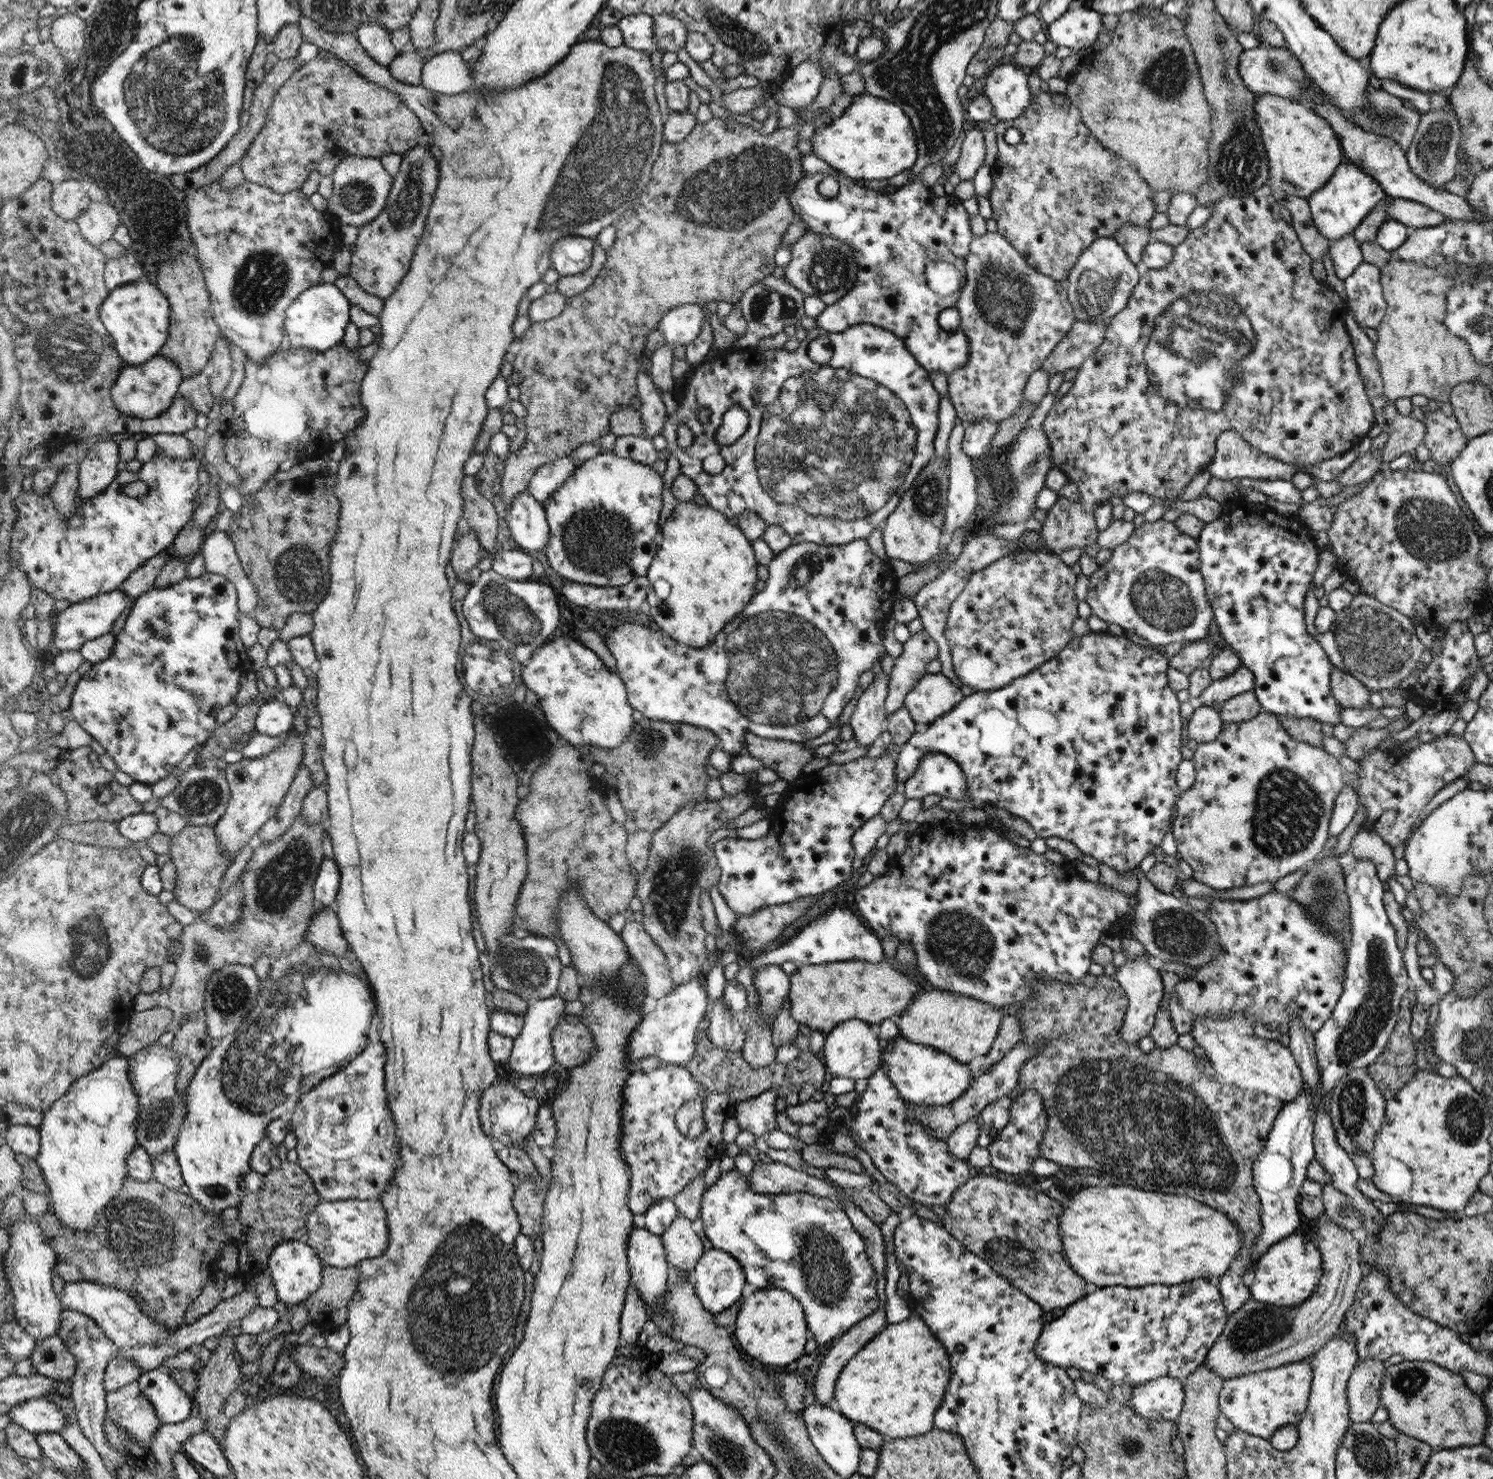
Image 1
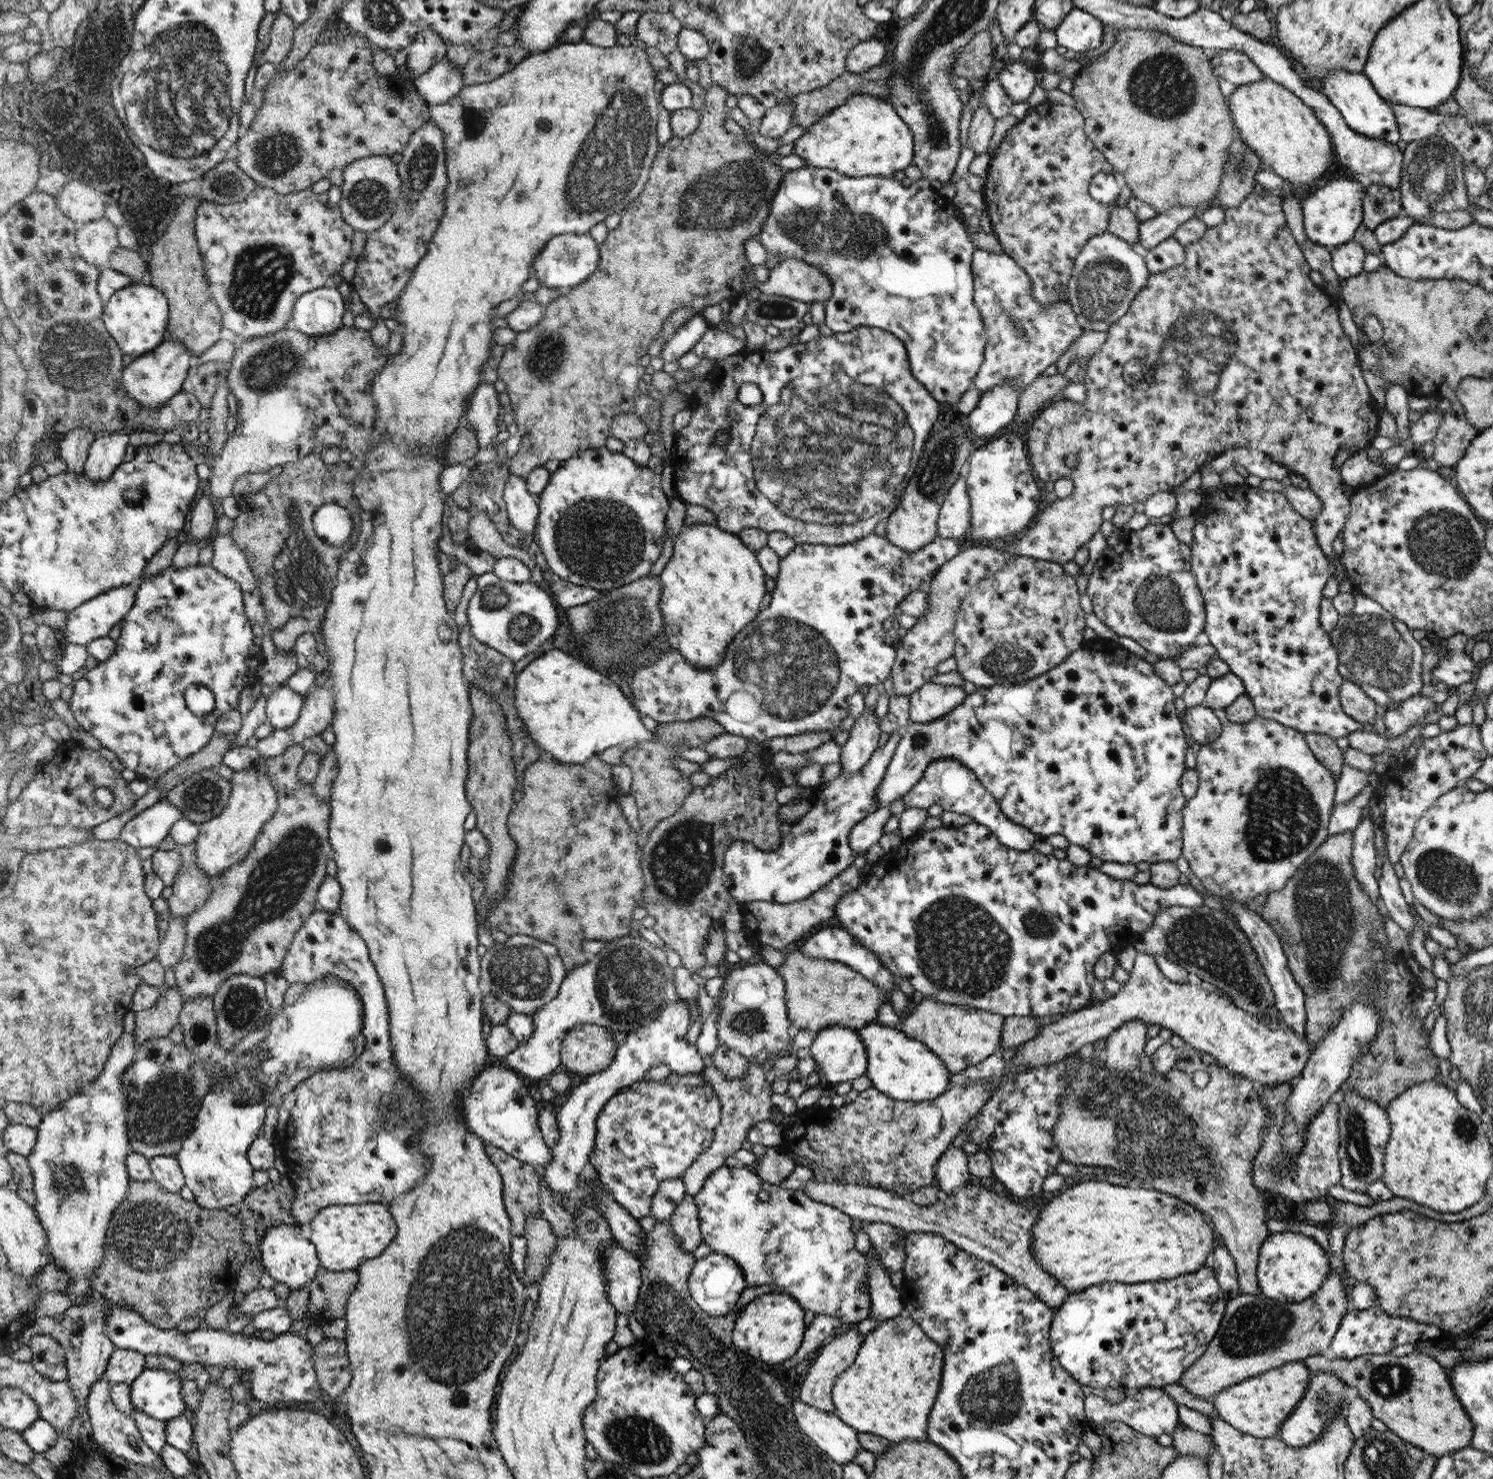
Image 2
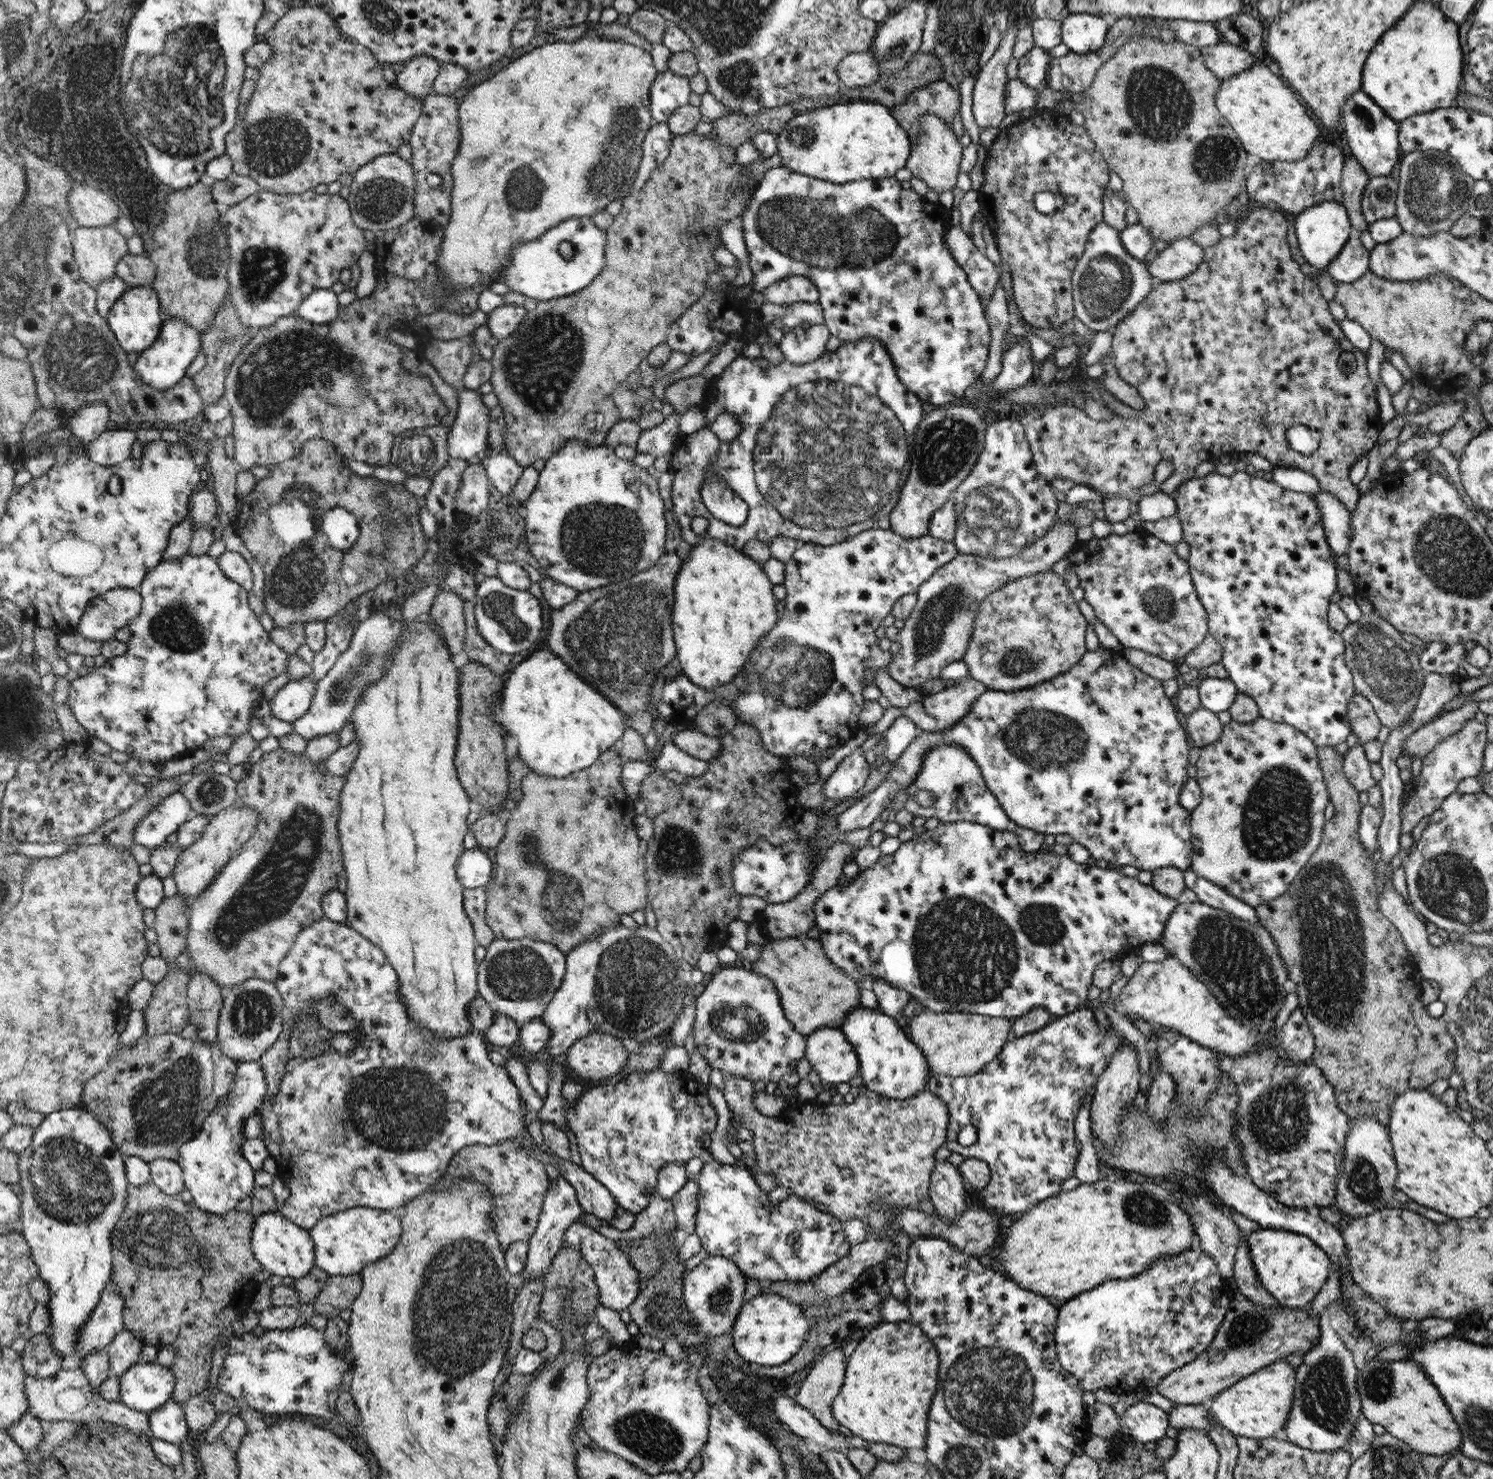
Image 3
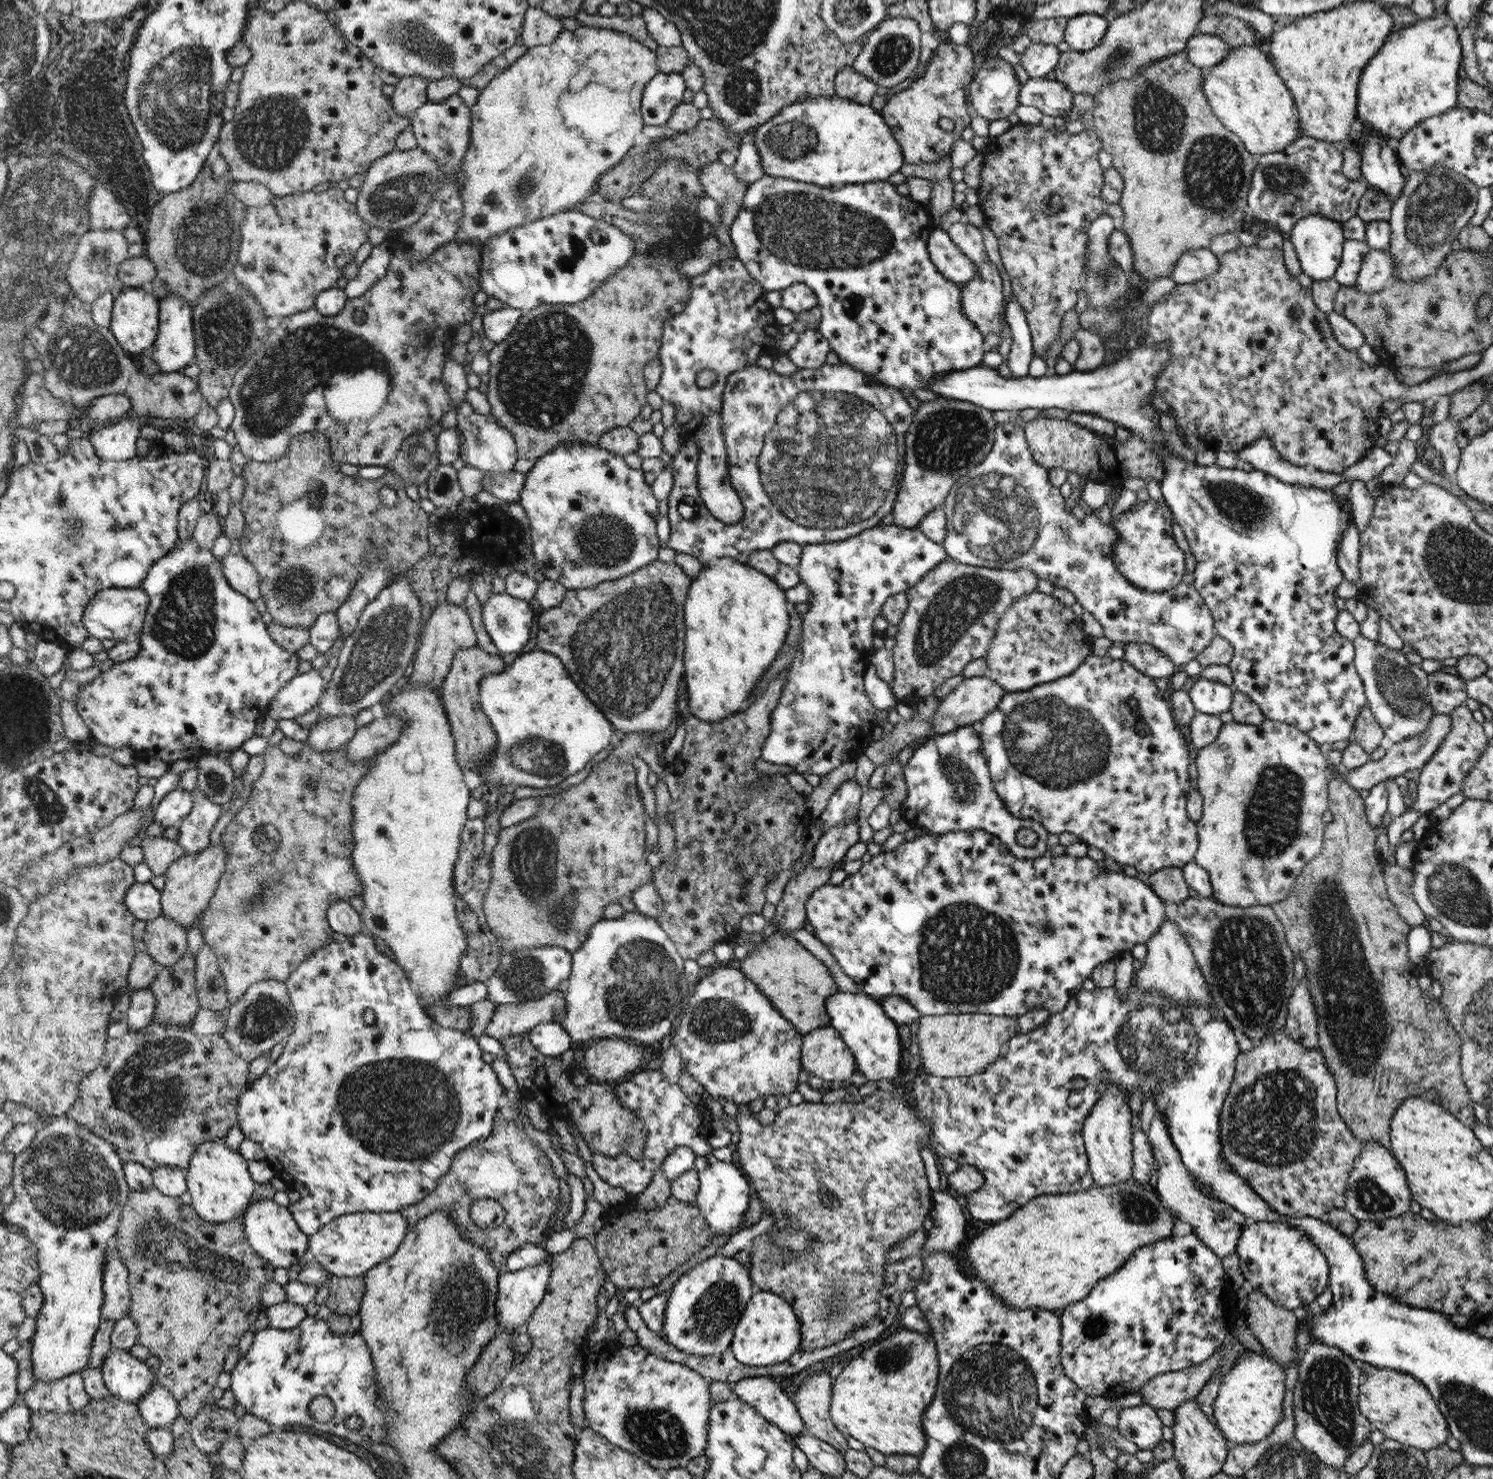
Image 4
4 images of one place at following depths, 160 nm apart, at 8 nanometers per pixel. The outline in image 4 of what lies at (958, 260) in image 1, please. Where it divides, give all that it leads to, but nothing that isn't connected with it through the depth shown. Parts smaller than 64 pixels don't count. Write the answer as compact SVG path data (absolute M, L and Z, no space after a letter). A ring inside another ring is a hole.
M766 174L746 189L742 208L730 225L729 235L738 254L737 258L743 261L748 272L765 289L768 289L768 292L771 290L782 291L796 283L805 284L814 291L817 307L822 314L816 330L830 341L832 350L838 354L840 360L851 364L852 368L863 372L870 379L878 380L880 384L890 384L898 389L910 388L910 390L914 390L914 388L927 389L932 379L938 379L940 375L947 375L947 372L963 371L972 368L972 366L978 366L984 356L984 336L975 321L971 320L964 311L962 287L955 281L948 280L932 261L932 256L928 251L928 242L933 229L936 229L936 226L933 226L933 218L928 205L913 201L910 196L903 197L896 191L896 186L889 183L888 180L826 188Z

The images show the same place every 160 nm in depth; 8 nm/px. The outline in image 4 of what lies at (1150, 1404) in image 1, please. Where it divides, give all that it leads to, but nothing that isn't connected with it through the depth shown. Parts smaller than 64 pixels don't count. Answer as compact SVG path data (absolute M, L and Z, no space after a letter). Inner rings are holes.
M1147 1404L1120 1409L1116 1426L1126 1440L1134 1442L1139 1449L1146 1450L1164 1441L1162 1427L1157 1410Z

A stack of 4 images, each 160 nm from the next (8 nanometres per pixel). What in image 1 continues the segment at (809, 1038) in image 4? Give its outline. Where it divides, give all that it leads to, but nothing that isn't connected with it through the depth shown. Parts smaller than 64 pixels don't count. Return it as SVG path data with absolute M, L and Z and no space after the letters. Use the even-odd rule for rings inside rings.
M846 1020L825 1033L821 1058L824 1061L829 1078L860 1078L869 1079L880 1068L883 1061L884 1046L879 1040L875 1026L862 1020Z

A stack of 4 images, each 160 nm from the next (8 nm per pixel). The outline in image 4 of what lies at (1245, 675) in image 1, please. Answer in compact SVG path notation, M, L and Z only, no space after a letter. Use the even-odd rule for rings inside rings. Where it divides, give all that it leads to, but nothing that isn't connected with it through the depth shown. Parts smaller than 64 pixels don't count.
M1196 677L1186 687L1197 712L1219 715L1231 708L1234 688Z

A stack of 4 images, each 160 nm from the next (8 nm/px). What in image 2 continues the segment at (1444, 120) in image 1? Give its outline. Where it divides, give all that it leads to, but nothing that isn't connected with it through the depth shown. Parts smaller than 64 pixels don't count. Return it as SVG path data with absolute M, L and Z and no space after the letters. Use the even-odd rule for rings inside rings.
M1429 136L1403 145L1402 150L1403 164L1398 189L1406 216L1420 220L1428 218L1433 212L1452 212L1468 208L1470 202L1466 195L1462 158L1449 142L1441 136Z

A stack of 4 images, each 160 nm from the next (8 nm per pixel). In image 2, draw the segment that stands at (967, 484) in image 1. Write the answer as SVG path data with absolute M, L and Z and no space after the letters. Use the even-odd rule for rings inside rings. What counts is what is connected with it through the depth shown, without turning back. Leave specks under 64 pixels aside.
M961 476L951 487L948 499L943 502L939 520L940 537L963 541L964 534L970 526L970 512L971 494L968 493L966 476Z

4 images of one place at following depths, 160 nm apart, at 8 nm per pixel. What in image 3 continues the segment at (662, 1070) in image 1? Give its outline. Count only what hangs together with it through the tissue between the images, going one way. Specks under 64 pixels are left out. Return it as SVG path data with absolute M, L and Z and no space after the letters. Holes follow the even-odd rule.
M656 1069L651 1070L650 1072L638 1071L630 1073L625 1080L620 1080L616 1084L593 1087L587 1090L580 1098L573 1100L573 1102L564 1102L564 1116L568 1122L569 1128L576 1136L579 1153L583 1162L582 1168L598 1180L598 1182L601 1182L610 1189L612 1196L615 1196L620 1207L630 1210L630 1212L637 1215L648 1206L648 1203L650 1203L652 1194L654 1194L655 1188L658 1186L659 1172L664 1166L667 1166L668 1163L684 1165L688 1160L698 1157L702 1158L702 1154L708 1152L710 1142L712 1142L714 1128L716 1128L716 1112L714 1112L714 1108L712 1108L708 1096L706 1096L706 1087L707 1084L698 1082L698 1079L696 1079L688 1070L672 1074Z

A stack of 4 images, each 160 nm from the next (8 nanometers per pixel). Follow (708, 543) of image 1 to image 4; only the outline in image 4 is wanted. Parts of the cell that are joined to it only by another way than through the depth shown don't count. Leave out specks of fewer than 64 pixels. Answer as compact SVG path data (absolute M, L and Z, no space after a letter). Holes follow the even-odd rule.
M723 556L708 567L702 567L696 580L691 580L687 600L684 605L686 617L687 665L685 676L688 687L689 714L708 723L723 722L729 716L744 710L751 694L759 686L771 664L787 641L791 616L788 616L788 602L785 589L766 573L752 566Z

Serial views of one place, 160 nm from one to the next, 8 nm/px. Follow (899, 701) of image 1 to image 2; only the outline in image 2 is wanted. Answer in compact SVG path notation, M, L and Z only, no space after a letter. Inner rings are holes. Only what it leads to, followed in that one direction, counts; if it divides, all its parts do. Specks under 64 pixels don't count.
M964 545L955 559L948 560L948 563L945 563L943 567L935 572L936 574L931 578L931 581L926 584L928 586L929 607L926 609L925 615L917 618L914 626L908 629L908 632L902 636L896 646L896 664L892 665L891 670L893 684L892 694L910 696L913 692L916 692L918 688L922 687L924 683L931 681L932 676L937 673L939 663L942 663L943 660L955 654L955 624L958 618L961 600L970 594L980 581L993 575L995 576L1004 565L1014 559L1014 556L1019 555L1014 555L1008 551L999 551L994 547Z

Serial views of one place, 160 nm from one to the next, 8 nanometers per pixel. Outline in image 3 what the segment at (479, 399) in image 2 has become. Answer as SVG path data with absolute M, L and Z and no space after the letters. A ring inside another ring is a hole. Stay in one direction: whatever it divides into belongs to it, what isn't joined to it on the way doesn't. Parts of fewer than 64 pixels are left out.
M470 389L459 393L457 415L447 434L447 450L452 459L467 461L487 450L488 429L492 427L492 422L489 418L490 410L482 403L481 395L480 391Z

